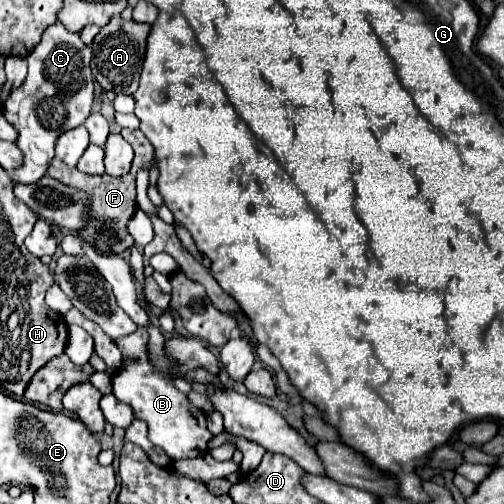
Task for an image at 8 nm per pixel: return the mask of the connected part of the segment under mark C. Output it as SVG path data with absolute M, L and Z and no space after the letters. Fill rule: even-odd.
M60 22L46 28L42 40L28 54L28 78L4 102L6 120L18 130L16 146L22 150L22 166L10 174L12 186L38 182L50 160L54 158L54 144L58 136L70 128L84 124L90 116L94 100L94 82L90 72L92 50L80 40L80 34L68 32Z

